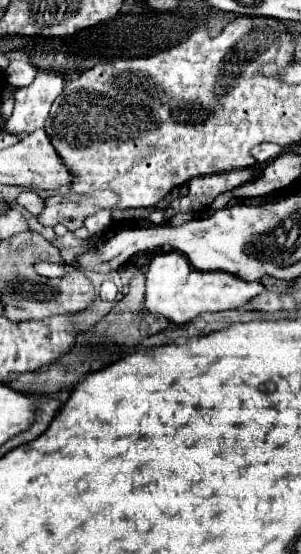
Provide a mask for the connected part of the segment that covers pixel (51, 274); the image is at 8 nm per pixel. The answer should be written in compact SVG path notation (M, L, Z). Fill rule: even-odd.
M48 262L36 264L36 272L40 272L40 276L44 276L44 278L60 278L60 276L64 276L64 268L62 266L48 264Z

